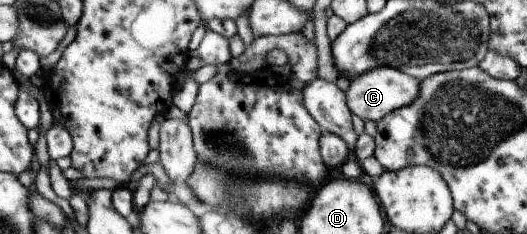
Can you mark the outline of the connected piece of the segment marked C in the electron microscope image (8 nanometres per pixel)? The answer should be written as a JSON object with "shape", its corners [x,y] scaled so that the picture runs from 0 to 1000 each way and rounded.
{"shape":[[[723,282],[676,325],[662,355],[655,393],[668,487],[689,521],[704,513],[721,521],[732,491],[782,444],[799,393],[799,346],[753,291]]]}

